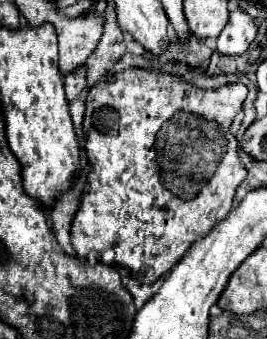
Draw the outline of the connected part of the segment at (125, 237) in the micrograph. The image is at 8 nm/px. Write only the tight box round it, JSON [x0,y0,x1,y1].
[71,67,247,285]

